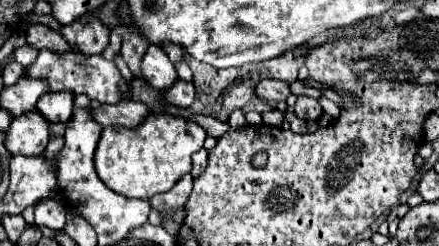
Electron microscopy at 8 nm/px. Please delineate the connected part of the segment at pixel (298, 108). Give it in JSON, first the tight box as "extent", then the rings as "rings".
{"extent":[293,95,323,119],"rings":[[[299,95],[297,97],[297,103],[295,103],[293,111],[301,119],[317,119],[323,113],[319,101],[313,99],[313,97],[307,97],[307,95]]]}

